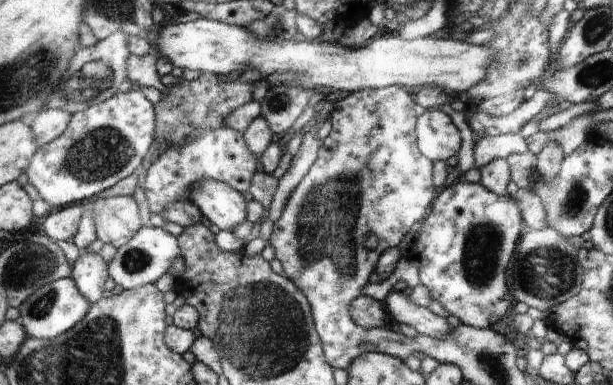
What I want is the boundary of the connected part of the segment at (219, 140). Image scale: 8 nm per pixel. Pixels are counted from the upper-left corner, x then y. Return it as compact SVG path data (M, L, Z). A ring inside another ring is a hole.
M227 127L204 129L196 139L182 147L168 149L148 167L143 188L146 205L150 214L162 215L173 202L188 199L193 187L208 179L228 183L236 191L244 193L252 185L254 174L257 173L256 167L258 163L243 133Z

